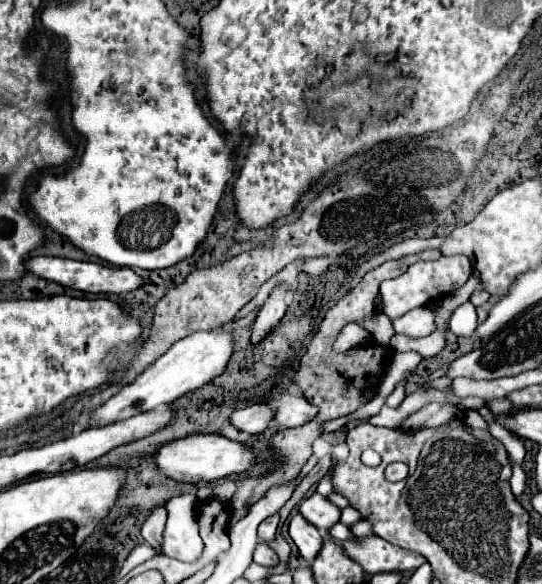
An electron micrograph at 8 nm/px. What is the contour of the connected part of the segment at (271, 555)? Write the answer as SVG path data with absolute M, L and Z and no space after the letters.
M258 542L256 550L254 550L254 562L260 564L260 566L270 568L270 566L276 566L278 564L278 556L276 556L276 552L272 548L268 548L268 544Z

